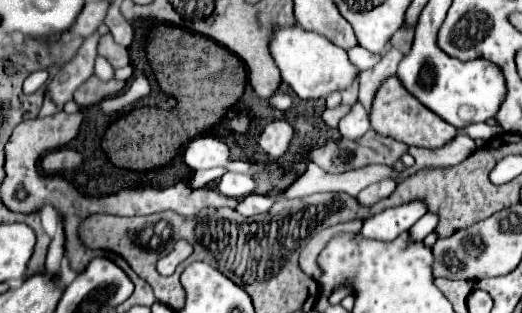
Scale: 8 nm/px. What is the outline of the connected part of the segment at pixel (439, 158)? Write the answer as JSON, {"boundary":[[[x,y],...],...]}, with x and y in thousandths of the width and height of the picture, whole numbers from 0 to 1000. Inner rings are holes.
{"boundary":[[[879,425],[866,450],[839,476],[808,476],[808,470],[782,470],[782,489],[793,495],[793,534],[785,534],[782,546],[774,546],[774,559],[766,559],[766,578],[778,572],[782,559],[789,559],[797,540],[808,534],[862,534],[874,527],[893,508],[914,476],[910,450]]]}

